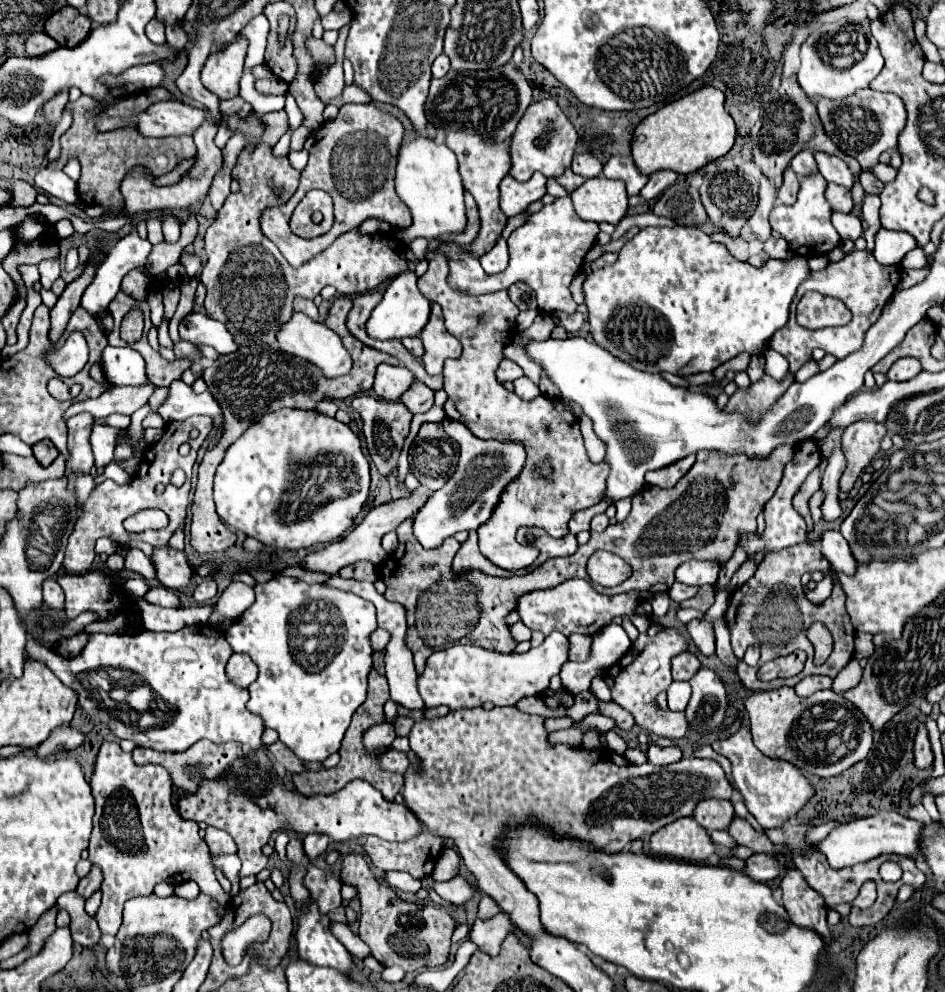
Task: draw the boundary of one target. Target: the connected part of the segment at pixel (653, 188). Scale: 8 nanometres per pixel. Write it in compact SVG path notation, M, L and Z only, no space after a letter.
M657 170L657 172L653 172L653 174L649 176L649 182L643 186L641 196L643 196L645 200L653 200L653 198L657 198L667 186L671 186L675 180L677 180L677 172L673 172L673 170Z

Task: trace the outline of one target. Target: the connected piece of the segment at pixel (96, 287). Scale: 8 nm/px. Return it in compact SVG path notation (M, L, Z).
M133 226L131 232L109 250L105 262L97 270L95 280L89 284L81 298L81 306L85 306L93 314L107 310L109 302L119 292L123 276L139 266L145 266L150 252L151 242L143 240Z

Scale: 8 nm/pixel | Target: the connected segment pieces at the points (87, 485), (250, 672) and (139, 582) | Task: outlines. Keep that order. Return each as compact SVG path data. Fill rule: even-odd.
M77 472L73 484L75 484L75 492L77 492L77 502L79 502L79 506L81 506L83 500L89 498L89 492L95 488L93 476L91 476L91 474L83 474L83 472Z
M233 654L227 662L227 676L233 684L247 688L257 680L257 664L247 654Z
M143 578L127 580L127 582L125 582L125 590L127 590L131 596L145 596L147 590L149 590L149 584L147 584Z

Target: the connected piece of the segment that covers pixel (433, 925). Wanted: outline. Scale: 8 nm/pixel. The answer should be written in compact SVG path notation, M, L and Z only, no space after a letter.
M355 852L343 858L341 880L359 890L359 938L383 966L401 966L405 972L419 972L423 968L443 966L449 960L451 934L457 922L445 908L401 900L393 888L375 878L367 860Z

